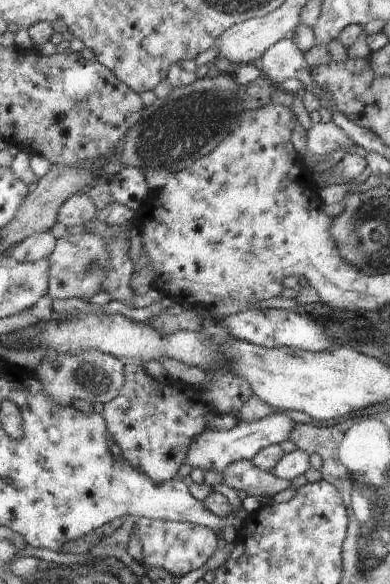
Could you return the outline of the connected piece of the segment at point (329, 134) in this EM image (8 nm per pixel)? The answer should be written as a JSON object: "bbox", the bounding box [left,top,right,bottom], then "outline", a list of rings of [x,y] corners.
{"bbox":[306,124,353,156],"outline":[[[312,124],[307,130],[306,148],[314,156],[335,152],[340,148],[345,153],[353,153],[352,140],[340,128],[339,124]]]}

